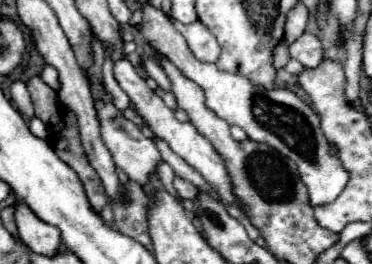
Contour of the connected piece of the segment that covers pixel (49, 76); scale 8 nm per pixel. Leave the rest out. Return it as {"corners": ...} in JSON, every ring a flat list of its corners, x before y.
{"corners":[[45,65,40,77,48,86,56,90,56,92,58,91,58,88,60,88,58,72,54,68]]}

